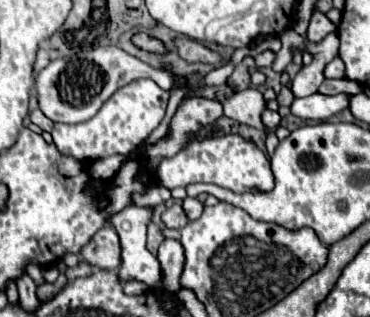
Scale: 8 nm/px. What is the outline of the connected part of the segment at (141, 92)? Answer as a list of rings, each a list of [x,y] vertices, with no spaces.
[[[134,80],[120,88],[98,110],[98,114],[80,124],[56,124],[52,130],[54,144],[62,154],[78,160],[106,158],[112,154],[129,154],[158,127],[168,104],[168,90],[162,90],[154,80]]]

